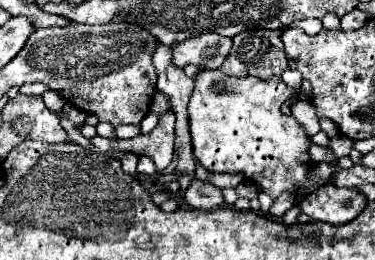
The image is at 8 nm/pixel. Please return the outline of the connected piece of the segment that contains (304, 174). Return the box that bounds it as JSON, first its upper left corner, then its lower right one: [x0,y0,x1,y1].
[189,69,327,201]

